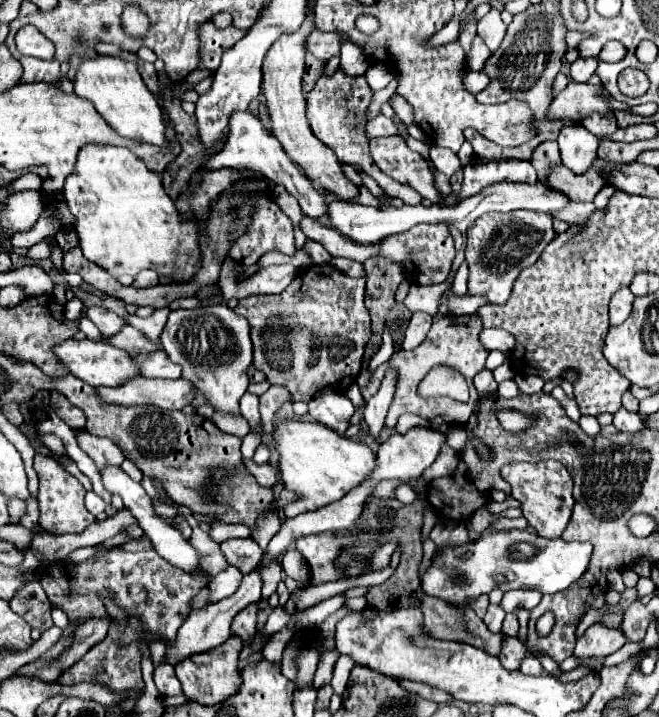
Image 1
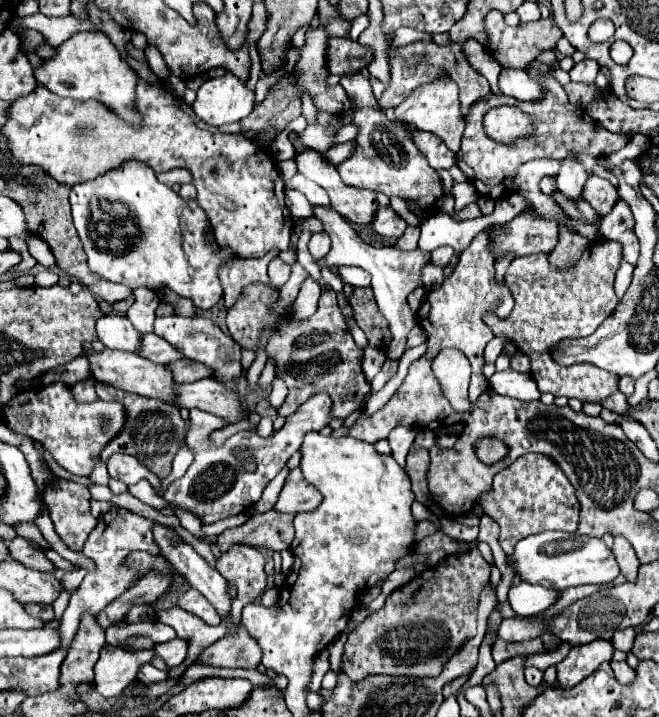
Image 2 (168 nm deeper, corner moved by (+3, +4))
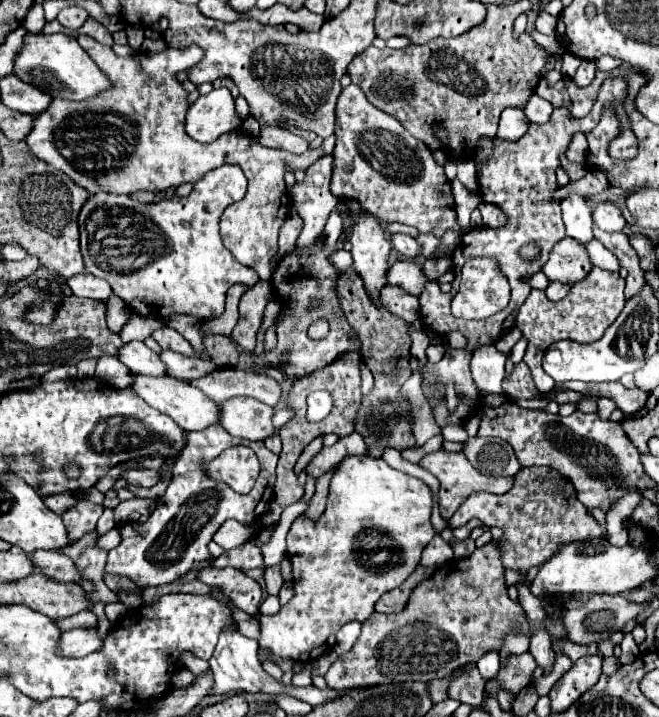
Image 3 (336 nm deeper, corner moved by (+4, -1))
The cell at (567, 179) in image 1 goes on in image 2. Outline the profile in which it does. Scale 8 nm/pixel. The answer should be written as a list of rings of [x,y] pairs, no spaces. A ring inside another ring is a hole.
[[[594,174],[586,180],[582,198],[584,198],[600,216],[608,214],[608,212],[612,210],[612,206],[616,204],[616,200],[618,200],[618,198],[616,198],[616,188],[614,188],[608,180],[604,180],[604,178],[600,178],[600,176],[594,176]]]

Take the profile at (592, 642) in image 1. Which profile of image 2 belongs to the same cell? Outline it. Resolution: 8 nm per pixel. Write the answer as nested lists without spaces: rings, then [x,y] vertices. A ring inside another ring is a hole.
[[[594,640],[590,644],[572,646],[570,654],[556,666],[558,684],[574,686],[584,680],[592,670],[596,670],[602,662],[610,660],[614,654],[614,646],[610,640]]]

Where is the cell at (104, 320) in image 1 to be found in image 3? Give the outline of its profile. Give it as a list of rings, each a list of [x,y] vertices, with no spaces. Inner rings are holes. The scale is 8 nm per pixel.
[[[131,341],[119,351],[119,361],[139,375],[167,375],[165,363],[145,343]]]

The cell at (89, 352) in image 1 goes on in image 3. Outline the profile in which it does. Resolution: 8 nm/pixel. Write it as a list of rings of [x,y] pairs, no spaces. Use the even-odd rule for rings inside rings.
[[[137,375],[133,381],[133,389],[135,393],[149,403],[153,409],[169,415],[179,427],[183,427],[187,433],[191,431],[205,431],[213,425],[219,425],[219,417],[221,417],[221,407],[211,401],[207,395],[203,395],[197,387],[183,383],[181,379],[175,377],[147,377],[147,375]]]

